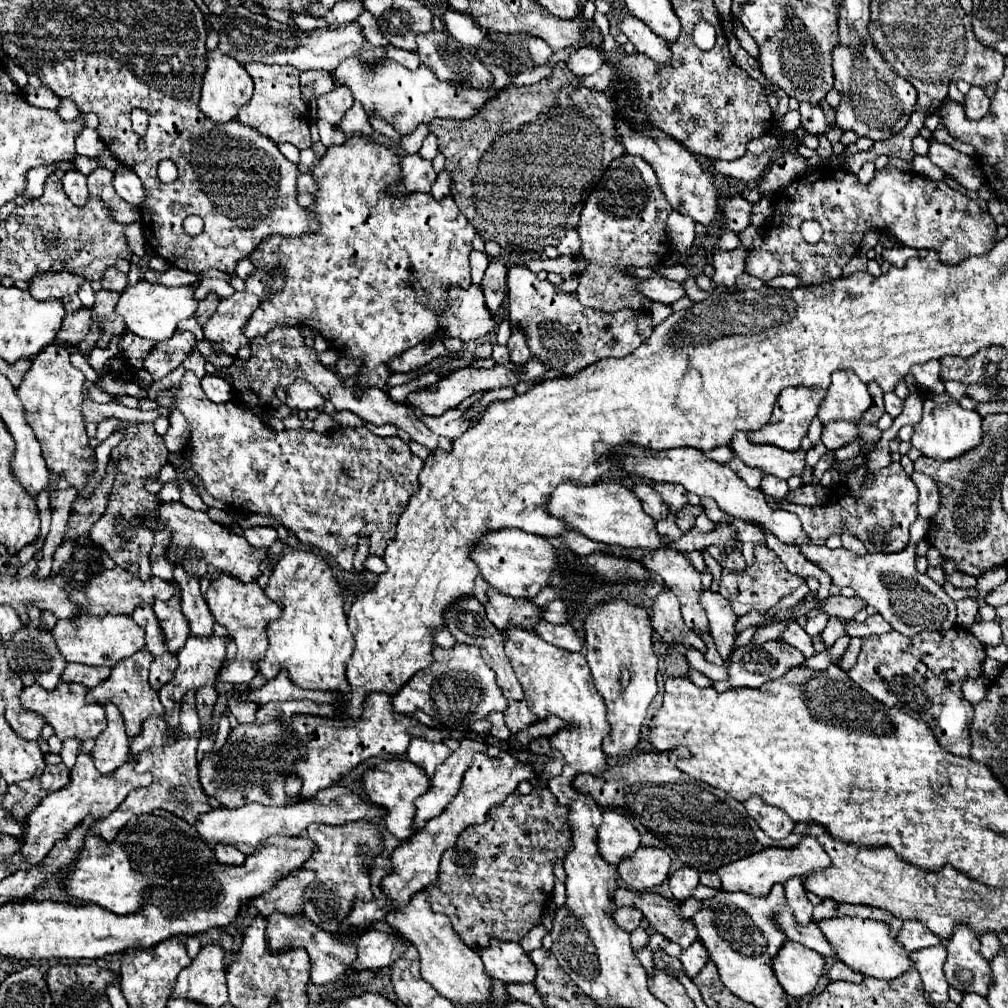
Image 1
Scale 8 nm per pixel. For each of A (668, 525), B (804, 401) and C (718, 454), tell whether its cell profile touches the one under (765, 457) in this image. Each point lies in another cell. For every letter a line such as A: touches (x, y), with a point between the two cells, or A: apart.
A: apart
B: touches (770, 444)
C: touches (733, 450)

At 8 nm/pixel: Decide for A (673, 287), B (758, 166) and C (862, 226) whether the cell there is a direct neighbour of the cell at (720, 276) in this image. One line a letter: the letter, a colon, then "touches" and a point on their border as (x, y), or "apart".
A: apart
B: apart
C: touches (746, 260)

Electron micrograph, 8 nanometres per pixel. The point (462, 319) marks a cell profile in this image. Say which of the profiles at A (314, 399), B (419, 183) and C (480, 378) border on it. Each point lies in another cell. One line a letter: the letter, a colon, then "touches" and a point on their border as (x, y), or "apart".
A: apart
B: apart
C: apart

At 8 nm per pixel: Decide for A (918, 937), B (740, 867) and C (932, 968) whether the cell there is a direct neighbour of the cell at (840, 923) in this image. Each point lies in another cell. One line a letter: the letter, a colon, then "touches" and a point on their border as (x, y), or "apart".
A: touches (902, 945)
B: apart
C: touches (912, 960)

